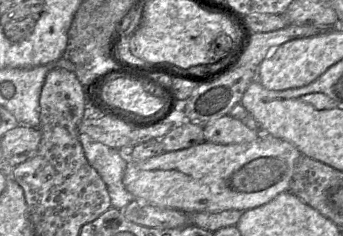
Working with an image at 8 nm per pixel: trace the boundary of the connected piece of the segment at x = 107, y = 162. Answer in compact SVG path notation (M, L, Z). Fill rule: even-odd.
M79 133L79 140L89 164L106 184L111 206L121 210L133 199L123 184L128 157L119 149L93 140L86 133Z

